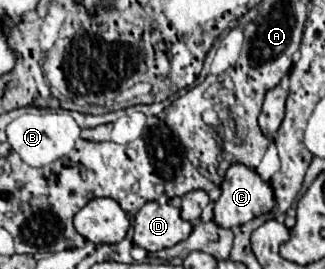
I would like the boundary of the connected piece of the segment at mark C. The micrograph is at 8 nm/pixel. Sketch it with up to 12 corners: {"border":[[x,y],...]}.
{"border":[[233,164],[215,202],[215,224],[241,226],[275,206],[255,170]]}

